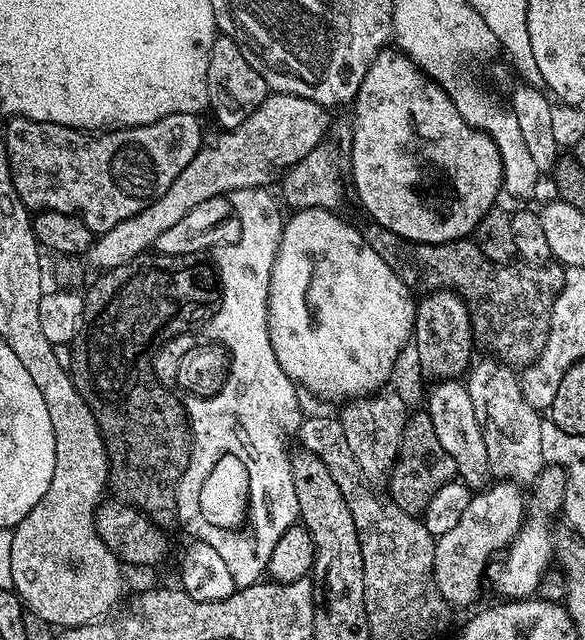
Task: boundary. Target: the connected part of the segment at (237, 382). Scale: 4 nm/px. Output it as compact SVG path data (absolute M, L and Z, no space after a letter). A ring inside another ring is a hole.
M268 188L237 189L228 194L232 216L241 220L241 230L237 233L237 241L223 246L217 253L215 265L219 270L221 304L217 312L208 318L207 326L213 336L210 338L228 352L229 377L225 386L213 397L189 397L184 402L191 430L191 448L189 466L177 485L177 521L185 524L190 538L215 547L239 583L262 580L269 568L271 551L275 551L277 546L275 539L280 539L299 517L291 515L291 509L289 517L285 517L285 509L279 509L280 503L269 505L269 495L264 492L261 492L261 497L265 497L265 505L261 505L261 497L257 497L257 509L251 505L249 513L245 513L239 503L229 503L227 521L205 521L207 507L199 507L201 485L207 485L203 479L207 477L211 465L219 461L219 451L225 443L235 447L241 435L247 435L249 443L253 437L263 435L263 441L269 439L277 441L277 447L287 447L284 432L271 433L275 429L267 429L278 421L277 412L287 408L298 393L292 379L275 359L269 334L269 284L283 228L281 209L269 192ZM273 509L277 509L277 513L273 513Z

